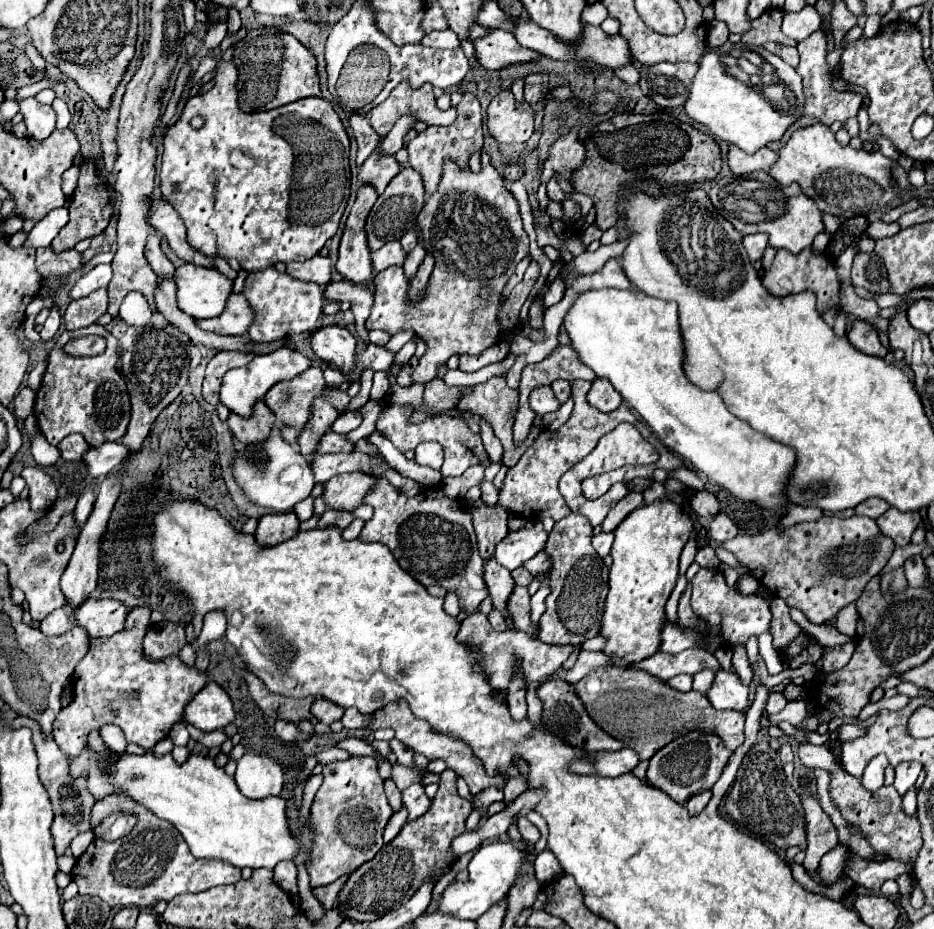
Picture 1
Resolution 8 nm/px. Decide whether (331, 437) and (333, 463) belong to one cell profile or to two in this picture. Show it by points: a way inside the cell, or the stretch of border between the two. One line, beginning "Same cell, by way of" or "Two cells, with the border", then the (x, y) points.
Two cells, with the border (315, 455), (350, 453), (354, 451)

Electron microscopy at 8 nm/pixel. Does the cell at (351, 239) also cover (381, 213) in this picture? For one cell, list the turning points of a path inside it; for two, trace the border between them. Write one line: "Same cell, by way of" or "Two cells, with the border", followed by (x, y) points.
Two cells, with the border (371, 251), (368, 246), (365, 223), (379, 195)

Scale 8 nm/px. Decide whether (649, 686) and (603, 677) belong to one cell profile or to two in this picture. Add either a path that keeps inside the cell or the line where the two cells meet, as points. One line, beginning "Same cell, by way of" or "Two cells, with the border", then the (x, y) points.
Same cell, by way of (643, 683)

